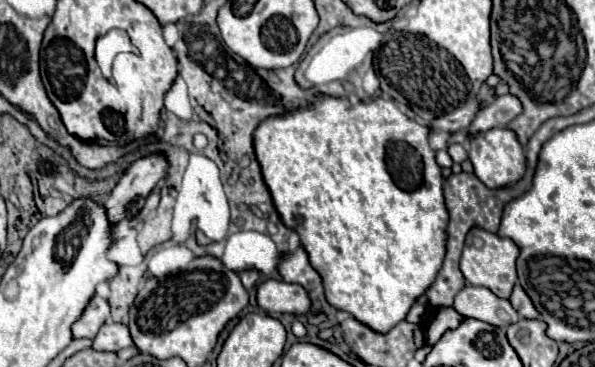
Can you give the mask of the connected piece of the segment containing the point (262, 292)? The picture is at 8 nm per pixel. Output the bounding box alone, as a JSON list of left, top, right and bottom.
[256,280,310,314]

